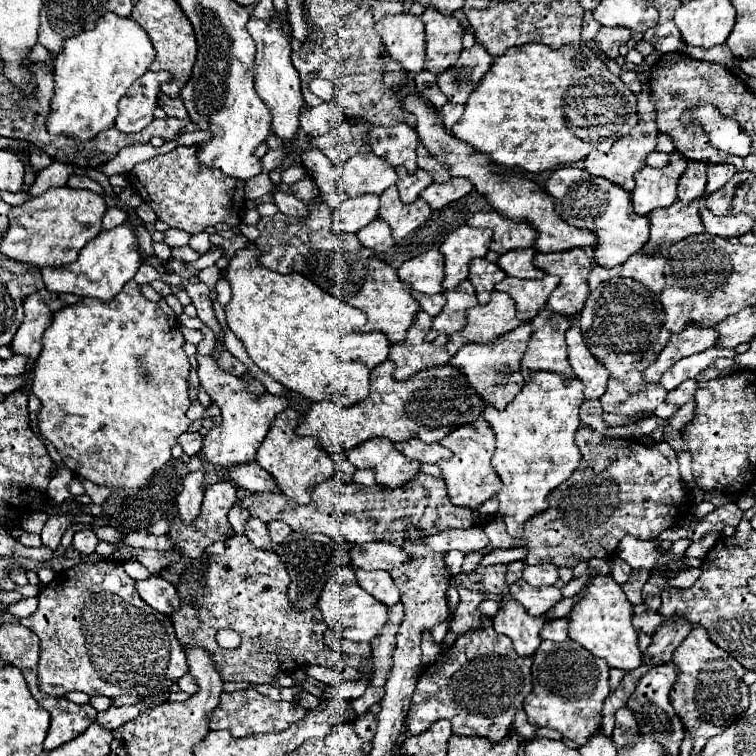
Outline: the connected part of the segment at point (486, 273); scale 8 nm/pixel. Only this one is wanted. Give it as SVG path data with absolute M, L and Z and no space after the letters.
M474 259L470 263L470 283L474 285L478 303L486 303L490 299L490 293L494 291L494 285L500 283L506 277L506 273L496 265L486 259Z

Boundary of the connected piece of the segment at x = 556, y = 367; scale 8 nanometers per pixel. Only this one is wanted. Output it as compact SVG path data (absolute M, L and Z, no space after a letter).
M544 307L528 323L532 325L532 335L522 355L524 377L528 379L532 371L554 371L562 373L564 377L572 377L574 373L566 359L564 341L564 333L570 327L570 321L562 315L554 315L554 311Z

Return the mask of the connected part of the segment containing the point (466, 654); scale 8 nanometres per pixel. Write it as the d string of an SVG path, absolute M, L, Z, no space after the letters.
M486 617L482 619L478 629L472 629L468 633L462 633L452 647L442 649L434 665L426 667L422 677L416 683L412 705L408 711L408 733L418 735L426 731L434 721L438 719L450 719L452 721L452 731L454 735L468 735L468 737L488 737L492 743L498 743L502 737L510 733L510 725L514 721L516 711L522 707L526 695L532 691L532 657L520 657L514 647L510 637L500 635L492 627L492 619Z

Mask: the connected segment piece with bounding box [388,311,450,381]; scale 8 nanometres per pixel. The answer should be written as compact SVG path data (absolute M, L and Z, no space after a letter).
M418 311L412 327L408 331L406 341L390 345L388 359L396 363L394 379L404 381L404 379L412 377L414 373L418 373L420 369L448 363L450 355L444 347L448 341L448 335L438 335L438 339L434 339L430 343L424 341L431 325L432 317L426 315L424 311Z

